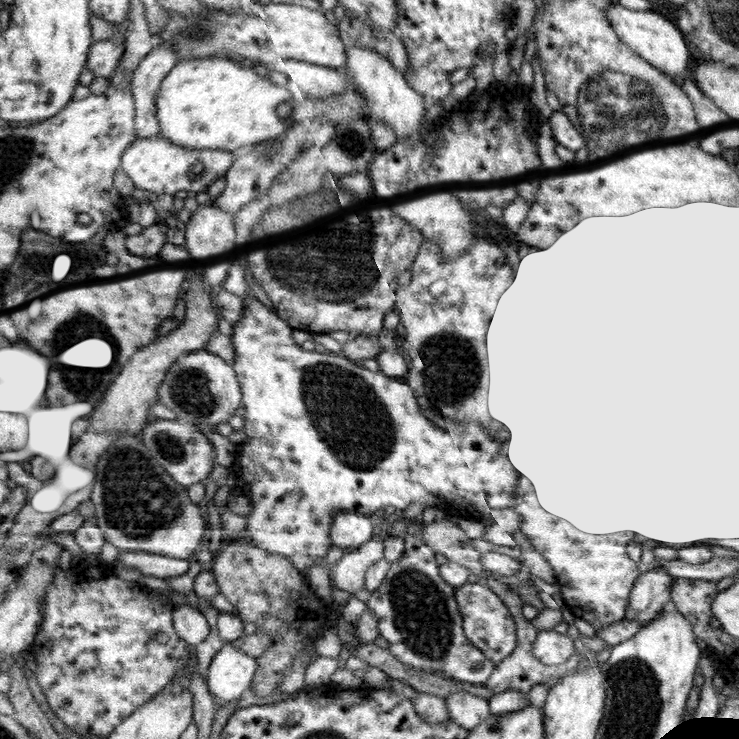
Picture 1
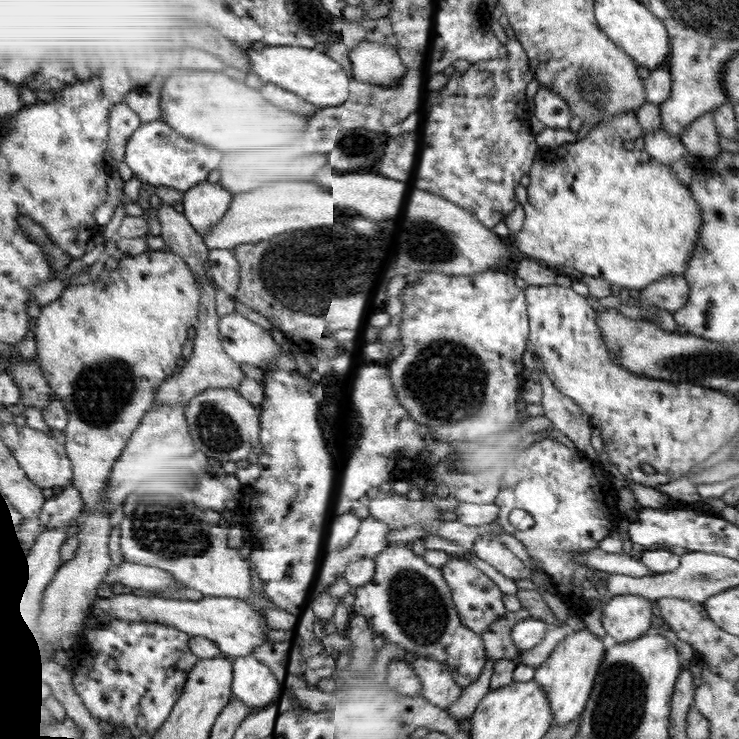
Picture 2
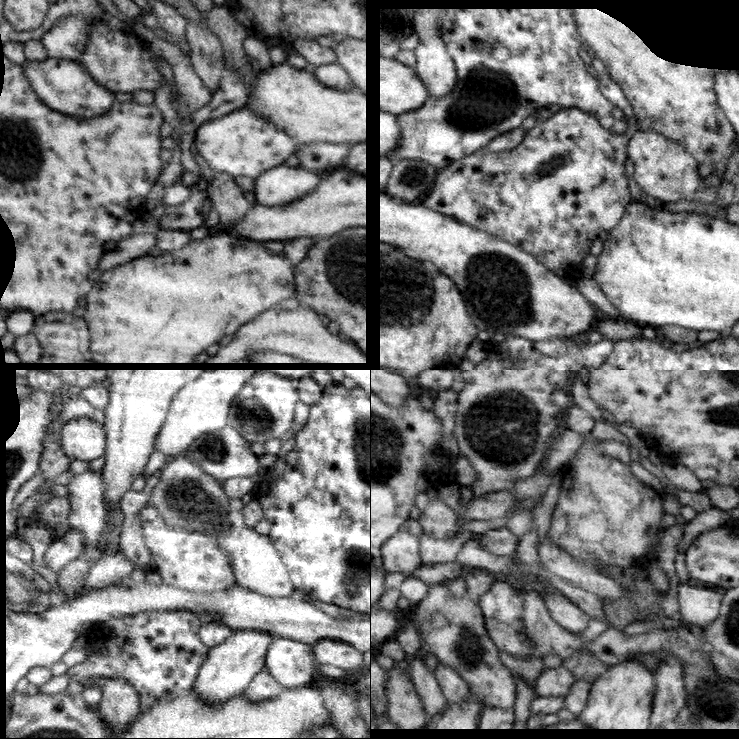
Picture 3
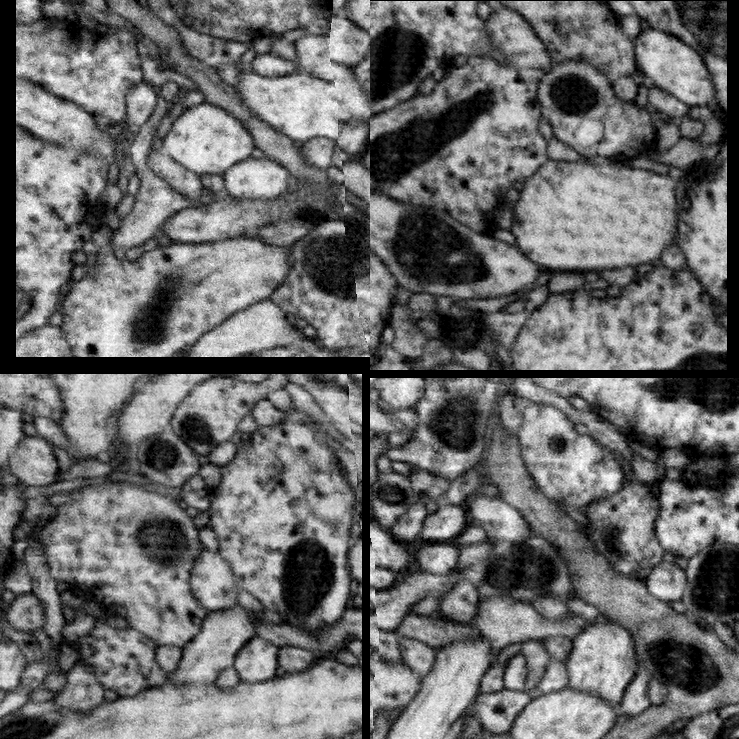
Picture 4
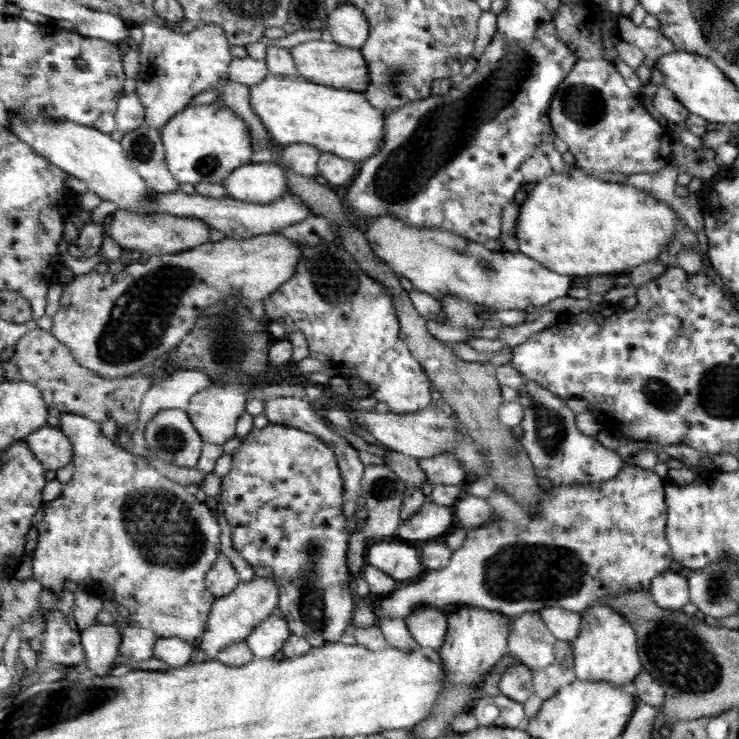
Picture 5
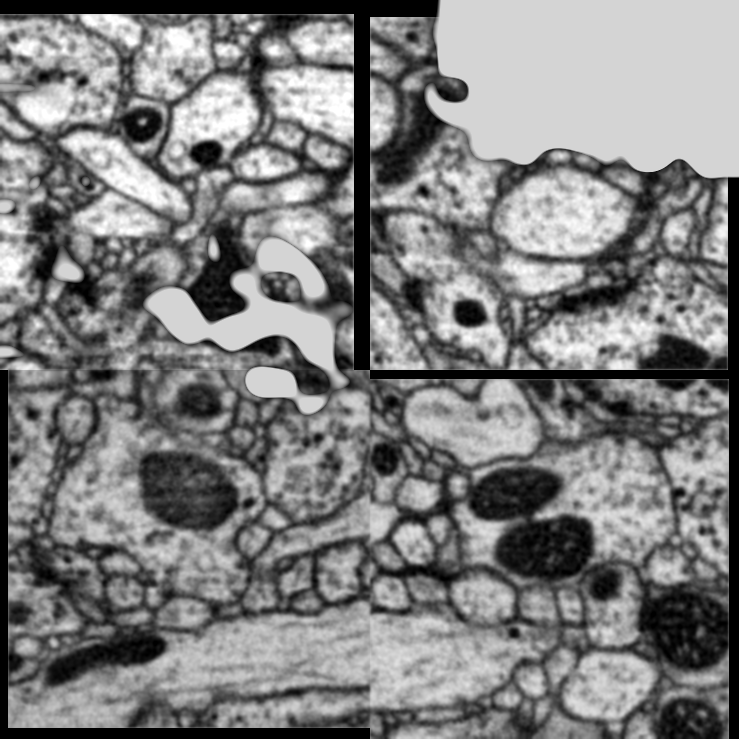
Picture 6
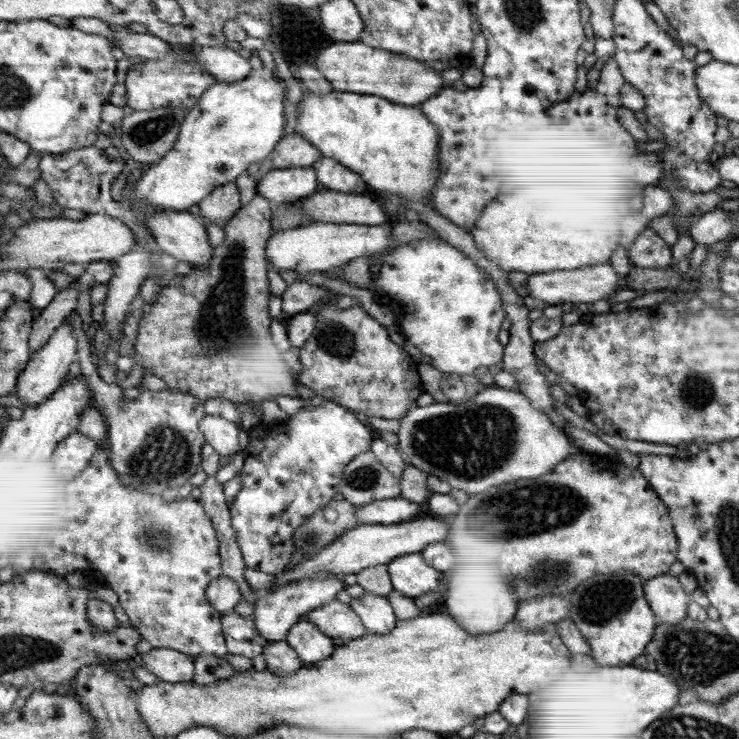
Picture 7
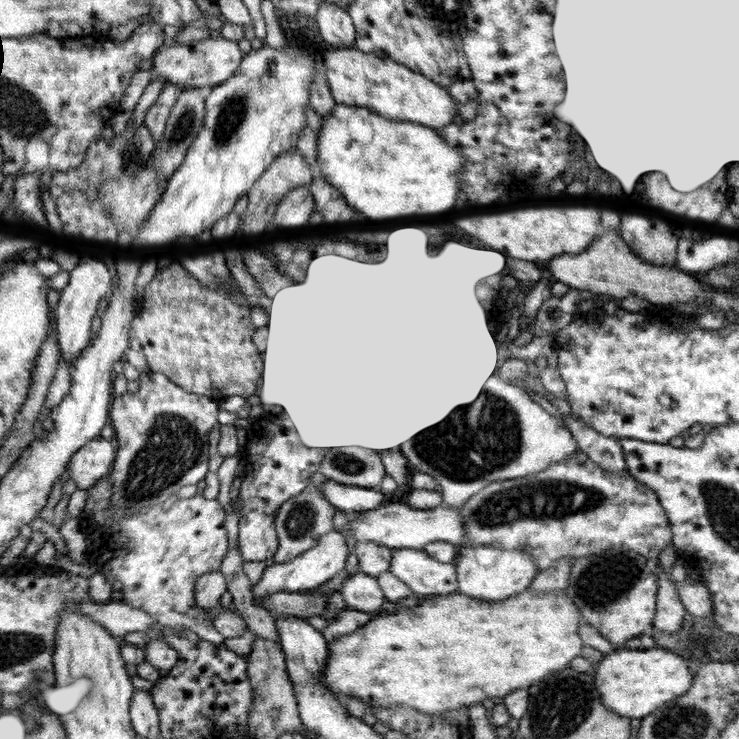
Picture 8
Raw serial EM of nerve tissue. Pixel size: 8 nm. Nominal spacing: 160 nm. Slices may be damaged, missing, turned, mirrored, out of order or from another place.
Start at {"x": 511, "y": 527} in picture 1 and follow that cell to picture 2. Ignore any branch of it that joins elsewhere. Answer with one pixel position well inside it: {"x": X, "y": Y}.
{"x": 470, "y": 515}

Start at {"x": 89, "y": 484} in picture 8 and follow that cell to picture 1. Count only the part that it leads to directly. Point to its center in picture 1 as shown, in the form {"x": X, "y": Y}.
{"x": 17, "y": 431}

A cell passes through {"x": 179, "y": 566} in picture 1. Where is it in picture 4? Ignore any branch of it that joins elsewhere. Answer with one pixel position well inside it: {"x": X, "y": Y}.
{"x": 27, "y": 614}

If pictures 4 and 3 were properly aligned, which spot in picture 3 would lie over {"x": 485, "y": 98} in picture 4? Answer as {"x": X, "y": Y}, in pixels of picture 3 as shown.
{"x": 574, "y": 145}

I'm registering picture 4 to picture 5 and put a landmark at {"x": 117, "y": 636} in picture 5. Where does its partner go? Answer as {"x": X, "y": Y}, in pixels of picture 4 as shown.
{"x": 109, "y": 651}

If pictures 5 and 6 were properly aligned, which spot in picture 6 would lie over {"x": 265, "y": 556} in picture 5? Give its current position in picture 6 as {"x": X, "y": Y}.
{"x": 301, "y": 508}

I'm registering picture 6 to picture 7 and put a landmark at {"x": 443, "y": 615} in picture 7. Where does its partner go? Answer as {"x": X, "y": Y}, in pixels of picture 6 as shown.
{"x": 451, "y": 591}

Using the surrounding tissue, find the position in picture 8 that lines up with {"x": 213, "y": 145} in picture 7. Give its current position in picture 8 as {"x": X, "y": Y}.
{"x": 210, "y": 166}

